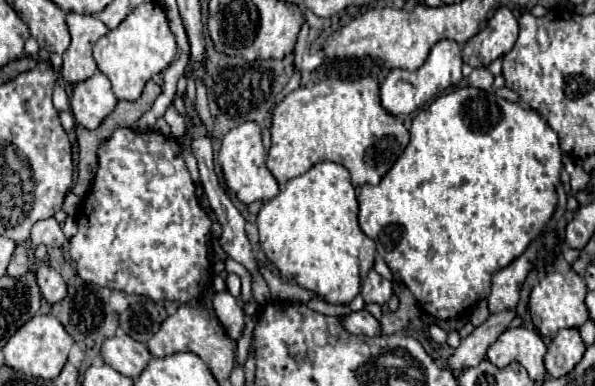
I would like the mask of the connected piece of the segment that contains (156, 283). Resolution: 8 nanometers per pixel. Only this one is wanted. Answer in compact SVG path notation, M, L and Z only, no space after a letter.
M118 128L98 150L96 178L90 188L90 198L84 198L82 214L76 224L78 234L70 240L70 256L84 282L182 304L196 302L210 284L212 268L206 240L212 220L198 204L194 182L182 158L182 148L174 138L164 138L164 134L156 130Z

